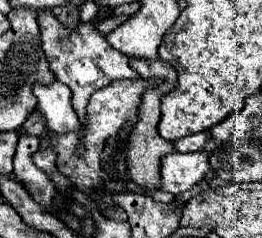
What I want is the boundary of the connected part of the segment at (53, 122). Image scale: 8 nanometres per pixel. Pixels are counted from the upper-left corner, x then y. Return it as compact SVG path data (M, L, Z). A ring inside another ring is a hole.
M57 79L51 85L33 87L33 93L37 97L37 107L41 107L41 113L47 119L47 129L53 133L69 133L79 131L79 117L71 105L71 89Z

